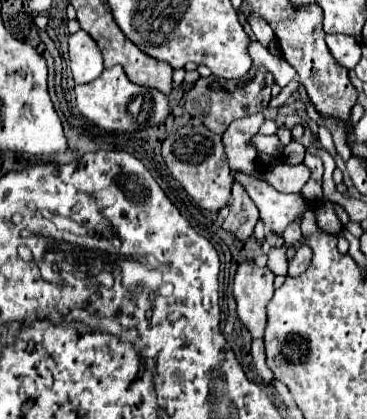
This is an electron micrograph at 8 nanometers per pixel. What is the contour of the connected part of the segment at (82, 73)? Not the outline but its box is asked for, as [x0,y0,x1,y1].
[68,29,104,83]

